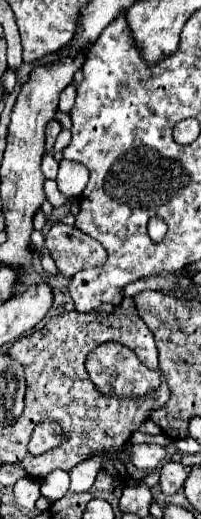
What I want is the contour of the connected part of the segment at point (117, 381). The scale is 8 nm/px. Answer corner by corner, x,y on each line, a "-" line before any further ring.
119,343
97,345
97,349
93,349
87,355
85,369
87,369
91,381
95,383
95,387
99,389
99,393
103,393
105,397
139,399
139,397
145,397
149,393
155,393
161,385
160,369
152,370
147,368
141,361
137,361
135,353
129,347
123,347

